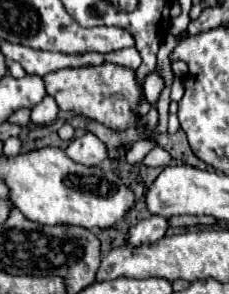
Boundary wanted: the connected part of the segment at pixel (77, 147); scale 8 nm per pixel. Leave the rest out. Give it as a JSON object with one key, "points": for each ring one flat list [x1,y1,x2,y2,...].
{"points":[[85,133,83,137,77,137,71,141,71,145,65,149,65,153,77,161,83,163,87,167,95,167,97,163,105,163,109,159,109,151,107,145,95,135,95,133]]}

